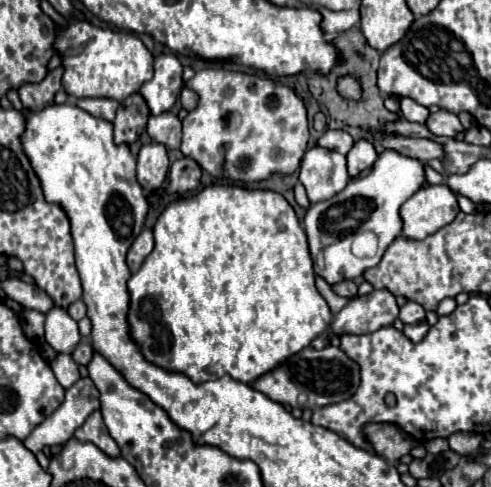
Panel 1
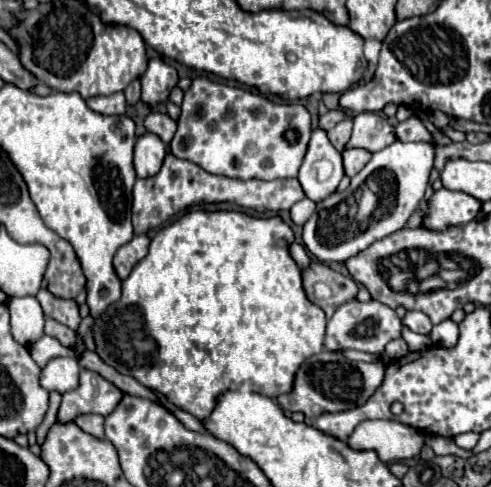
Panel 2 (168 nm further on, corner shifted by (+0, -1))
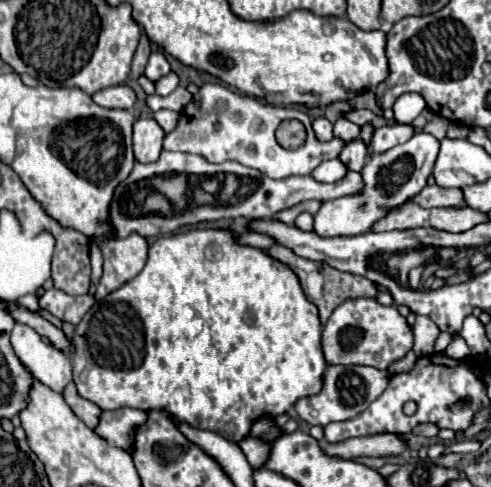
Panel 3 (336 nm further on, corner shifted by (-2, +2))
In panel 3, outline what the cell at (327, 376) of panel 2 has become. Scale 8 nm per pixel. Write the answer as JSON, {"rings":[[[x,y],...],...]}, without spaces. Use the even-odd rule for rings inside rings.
{"rings":[[[328,366],[324,374],[324,388],[316,396],[308,396],[296,402],[296,412],[310,426],[326,426],[336,420],[350,420],[364,412],[388,386],[390,374],[370,366]]]}

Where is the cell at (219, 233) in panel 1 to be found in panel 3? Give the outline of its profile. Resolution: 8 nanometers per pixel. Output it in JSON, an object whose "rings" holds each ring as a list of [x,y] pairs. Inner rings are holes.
{"rings":[[[190,230],[186,234],[176,234],[176,236],[162,236],[158,238],[150,250],[148,250],[148,260],[142,272],[108,294],[104,300],[92,308],[86,318],[76,326],[74,330],[74,352],[70,356],[72,368],[74,368],[74,384],[78,388],[78,394],[94,404],[98,404],[102,410],[116,410],[116,408],[138,408],[138,410],[164,410],[168,416],[172,416],[172,422],[178,426],[180,422],[190,424],[192,428],[200,430],[212,430],[222,434],[226,440],[240,442],[250,434],[250,428],[254,420],[260,418],[276,418],[280,414],[286,414],[300,398],[304,396],[314,396],[322,390],[324,384],[324,370],[326,362],[322,356],[320,348],[320,332],[322,324],[318,318],[318,308],[308,302],[304,296],[300,282],[296,274],[282,262],[274,260],[268,256],[264,250],[250,248],[250,246],[240,246],[234,242],[236,234],[230,230]],[[208,248],[218,248],[220,258],[210,260],[206,250]]]}

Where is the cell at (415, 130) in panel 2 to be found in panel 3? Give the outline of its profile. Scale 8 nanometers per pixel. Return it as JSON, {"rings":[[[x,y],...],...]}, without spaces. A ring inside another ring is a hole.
{"rings":[[[396,124],[390,128],[376,128],[374,136],[370,138],[370,144],[366,144],[368,148],[368,156],[374,152],[386,152],[390,148],[394,148],[396,144],[404,144],[406,140],[410,140],[414,134],[414,128],[408,124]]]}

